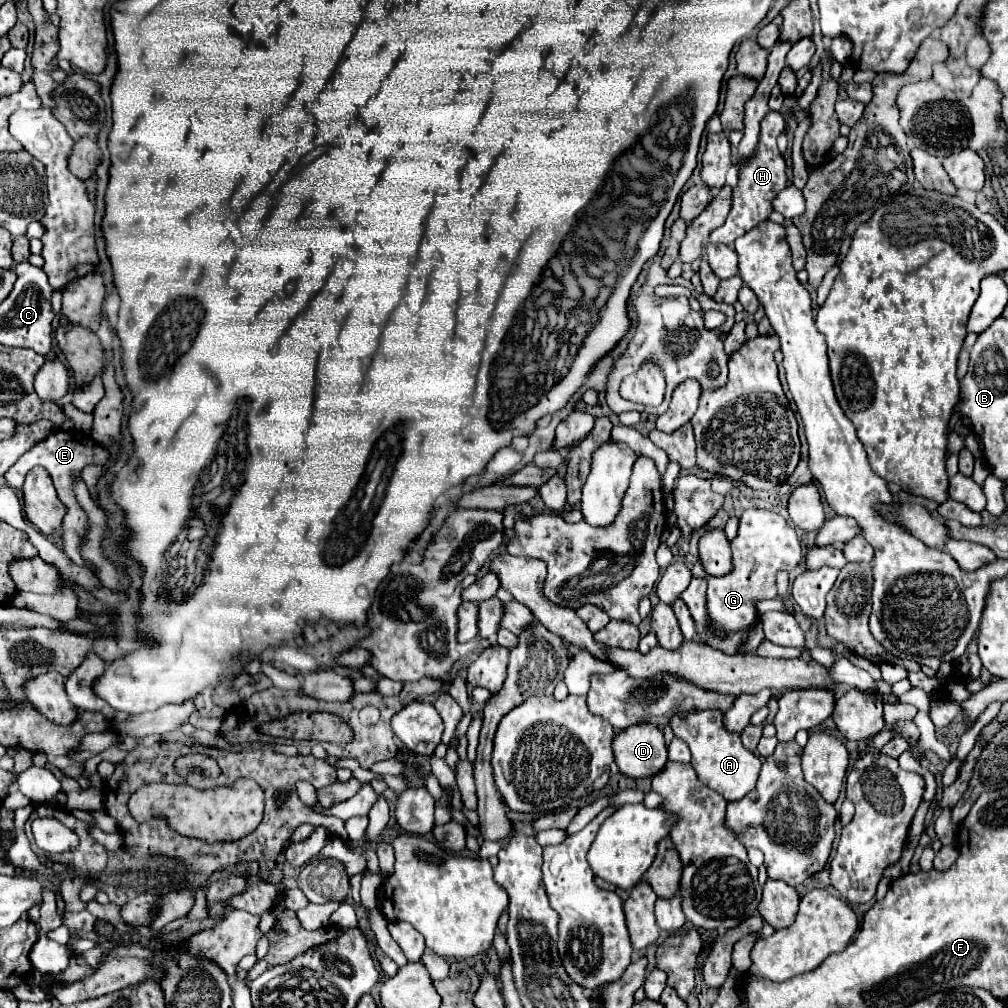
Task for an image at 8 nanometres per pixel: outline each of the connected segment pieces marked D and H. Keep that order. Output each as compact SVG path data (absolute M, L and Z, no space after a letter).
M651 723L633 725L629 733L619 733L613 739L613 751L619 771L633 779L655 777L667 763L663 733Z
M767 113L761 121L761 133L759 133L759 145L755 149L755 153L743 161L741 169L739 169L739 181L733 187L733 203L731 203L731 213L725 221L725 225L717 227L711 233L711 243L723 243L723 245L731 245L737 237L745 235L747 231L751 231L755 225L759 225L761 221L765 221L769 217L769 213L773 211L771 201L775 199L775 195L779 191L783 191L787 187L787 165L785 159L781 157L779 149L777 149L777 137L781 135L781 131L785 129L785 117L781 113Z

